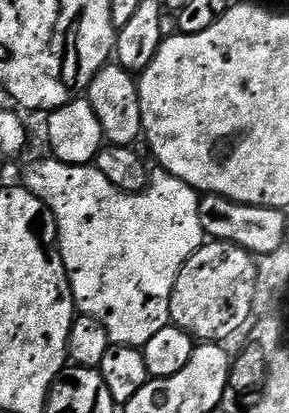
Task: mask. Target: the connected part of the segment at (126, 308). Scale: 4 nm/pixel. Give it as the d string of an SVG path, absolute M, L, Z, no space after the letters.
M50 155L47 156L47 161L32 162L27 167L26 174L22 177L21 184L24 188L32 191L32 195L39 197L54 212L54 218L58 224L58 250L62 256L70 290L74 296L75 310L81 316L96 319L96 323L100 323L100 327L104 327L104 331L108 331L108 339L111 345L130 345L134 349L141 349L148 343L148 339L152 339L152 335L164 331L164 327L171 324L170 300L172 299L172 287L176 287L176 279L180 275L184 263L188 263L188 259L192 259L195 251L207 240L204 227L200 227L200 194L198 190L193 189L188 183L176 179L176 175L165 171L157 172L154 171L149 174L146 189L138 193L125 193L124 190L113 186L108 181L107 176L103 175L95 164L69 165L68 163L60 163L53 155Z

